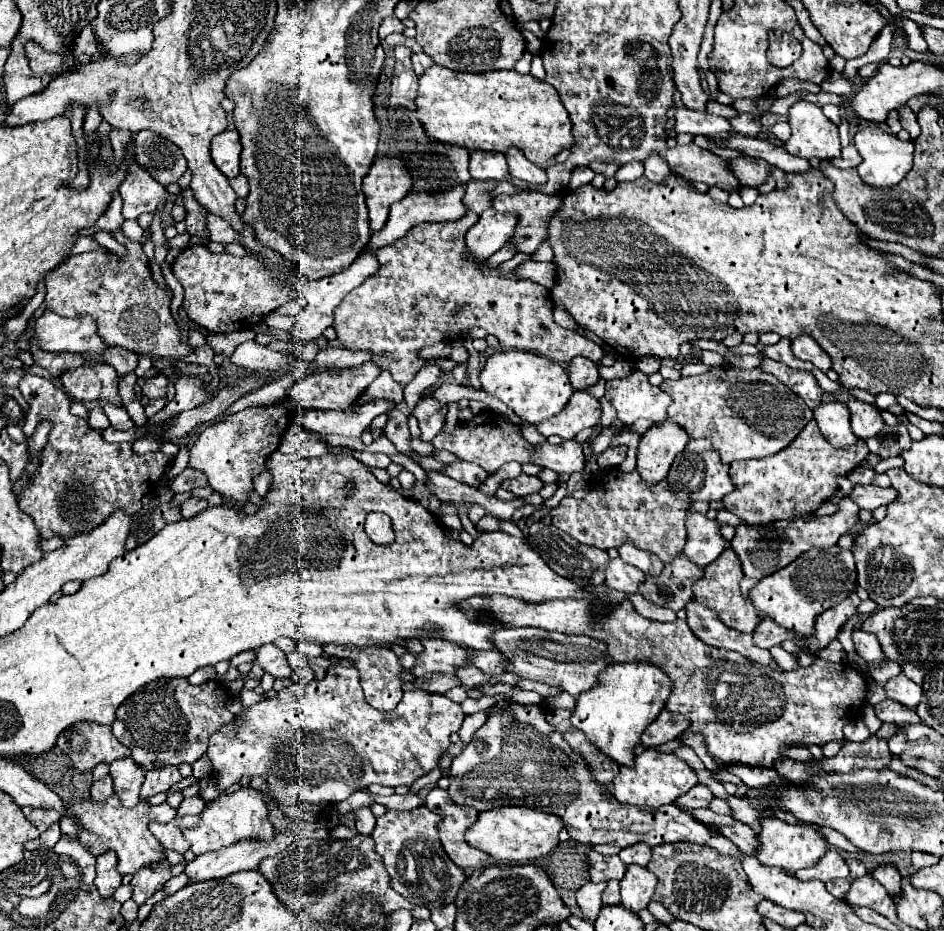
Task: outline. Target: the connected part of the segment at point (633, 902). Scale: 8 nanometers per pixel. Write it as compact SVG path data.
M628 867L624 879L620 881L620 895L622 895L622 907L630 909L632 913L638 913L648 907L652 893L656 887L656 875L648 871L646 867Z

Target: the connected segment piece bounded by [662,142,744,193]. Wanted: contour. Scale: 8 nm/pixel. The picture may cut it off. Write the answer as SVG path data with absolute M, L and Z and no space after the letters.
M693 142L685 146L676 145L672 147L672 155L662 155L662 157L668 161L670 171L684 179L702 181L708 187L720 187L728 193L732 191L740 193L744 187L732 173L730 159L700 149Z

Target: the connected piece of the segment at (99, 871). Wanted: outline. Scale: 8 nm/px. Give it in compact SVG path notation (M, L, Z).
M106 851L104 855L96 857L96 879L94 879L98 893L102 897L112 897L112 893L122 885L122 877L116 871L116 853Z

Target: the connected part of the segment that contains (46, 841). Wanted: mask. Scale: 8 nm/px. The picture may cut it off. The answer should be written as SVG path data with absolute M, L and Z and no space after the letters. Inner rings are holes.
M52 823L38 839L29 840L24 844L24 848L28 851L34 851L44 847L54 847L54 843L60 839L60 825L58 823Z

